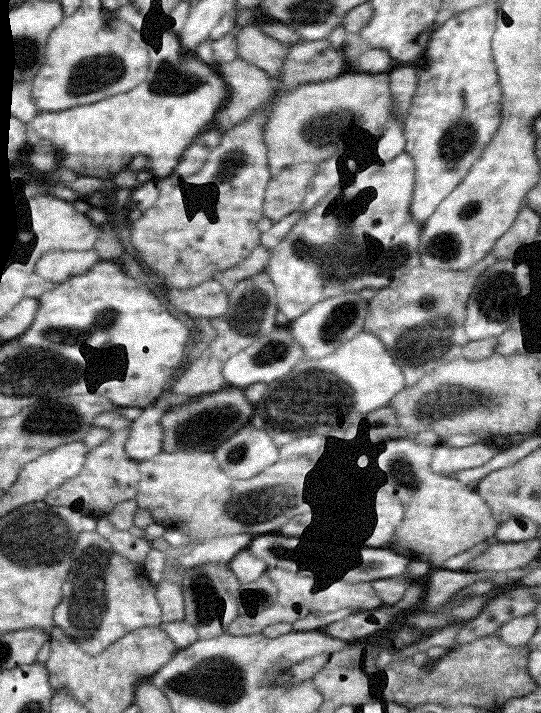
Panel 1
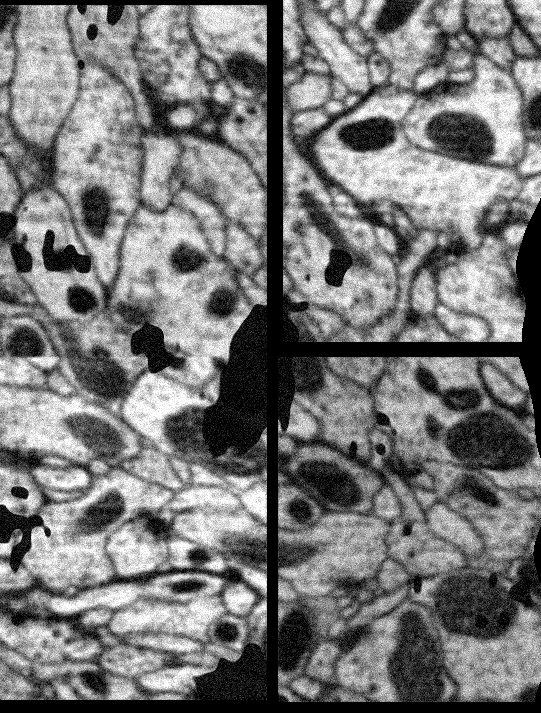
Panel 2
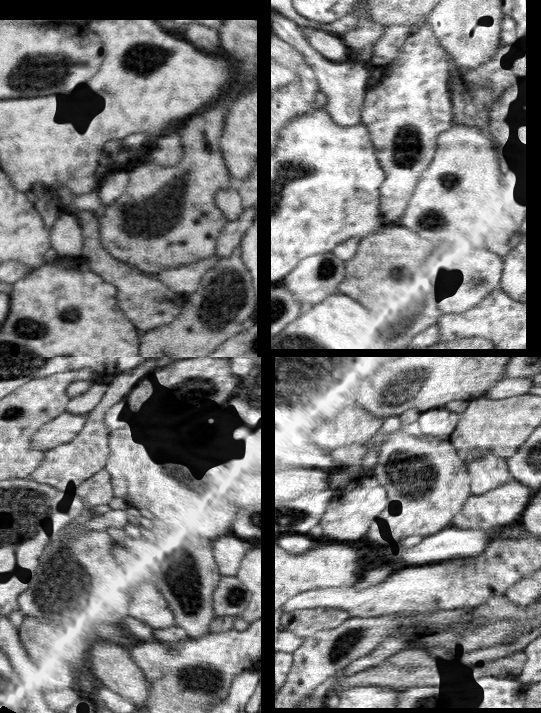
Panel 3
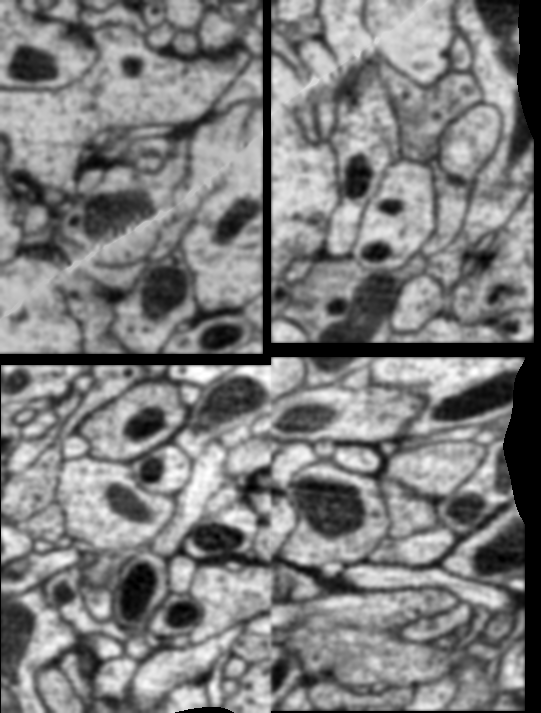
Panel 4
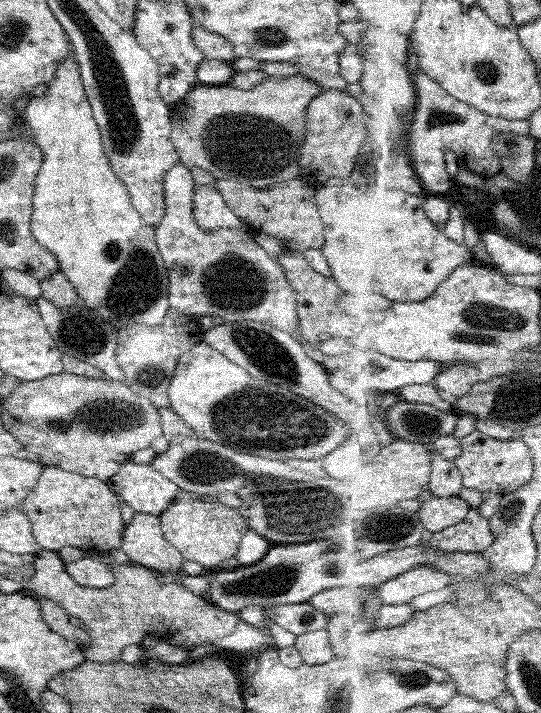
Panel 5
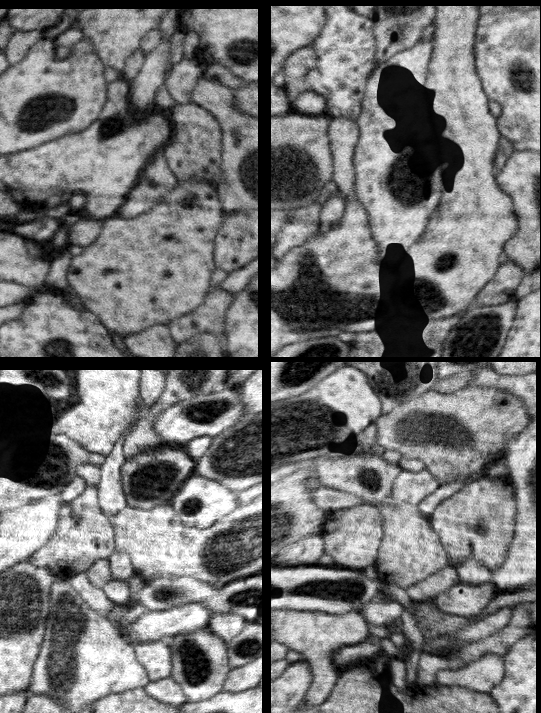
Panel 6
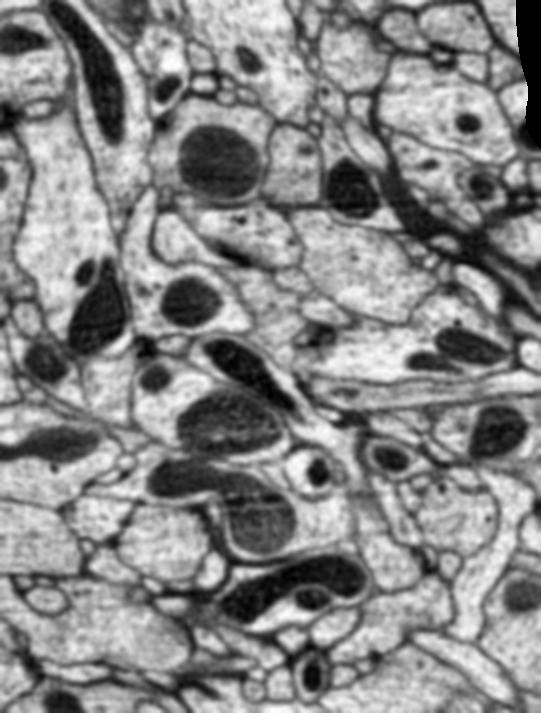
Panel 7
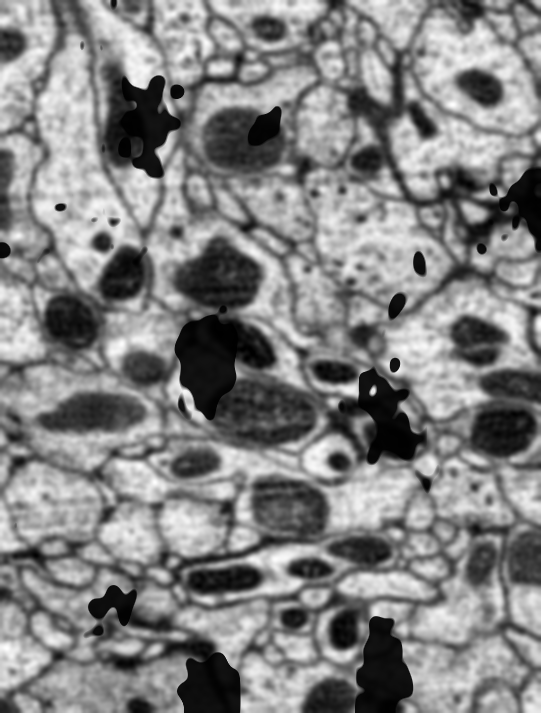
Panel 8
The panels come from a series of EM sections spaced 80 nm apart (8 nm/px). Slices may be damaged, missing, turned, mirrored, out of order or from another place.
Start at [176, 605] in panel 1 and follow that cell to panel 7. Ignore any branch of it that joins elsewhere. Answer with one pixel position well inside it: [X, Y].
[386, 620]

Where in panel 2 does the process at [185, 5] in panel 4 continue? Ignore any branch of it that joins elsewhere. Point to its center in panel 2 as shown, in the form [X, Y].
[311, 93]

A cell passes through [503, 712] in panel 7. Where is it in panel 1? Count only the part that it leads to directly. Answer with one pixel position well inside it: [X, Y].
[22, 697]

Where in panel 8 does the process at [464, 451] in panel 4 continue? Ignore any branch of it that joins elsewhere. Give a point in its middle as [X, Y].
[48, 503]

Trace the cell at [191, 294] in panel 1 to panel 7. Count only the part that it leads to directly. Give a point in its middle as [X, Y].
[317, 307]

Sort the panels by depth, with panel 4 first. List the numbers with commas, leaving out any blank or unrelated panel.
4, 3, 2, 1, 6, 8, 5, 7

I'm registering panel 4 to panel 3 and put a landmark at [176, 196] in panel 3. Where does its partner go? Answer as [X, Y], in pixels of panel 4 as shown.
[142, 195]

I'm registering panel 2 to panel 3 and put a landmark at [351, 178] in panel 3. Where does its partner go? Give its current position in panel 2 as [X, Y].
[145, 261]

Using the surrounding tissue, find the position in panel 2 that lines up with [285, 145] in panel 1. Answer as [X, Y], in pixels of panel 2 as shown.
[247, 203]

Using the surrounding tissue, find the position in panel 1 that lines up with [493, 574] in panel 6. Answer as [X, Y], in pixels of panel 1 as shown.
[540, 535]

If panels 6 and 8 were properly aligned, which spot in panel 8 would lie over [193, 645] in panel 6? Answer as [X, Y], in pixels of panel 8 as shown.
[351, 604]

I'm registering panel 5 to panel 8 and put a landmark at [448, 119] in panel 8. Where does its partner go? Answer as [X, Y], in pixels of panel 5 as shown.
[452, 103]

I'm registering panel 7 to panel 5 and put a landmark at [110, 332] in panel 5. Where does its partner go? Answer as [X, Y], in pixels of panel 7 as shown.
[73, 358]

